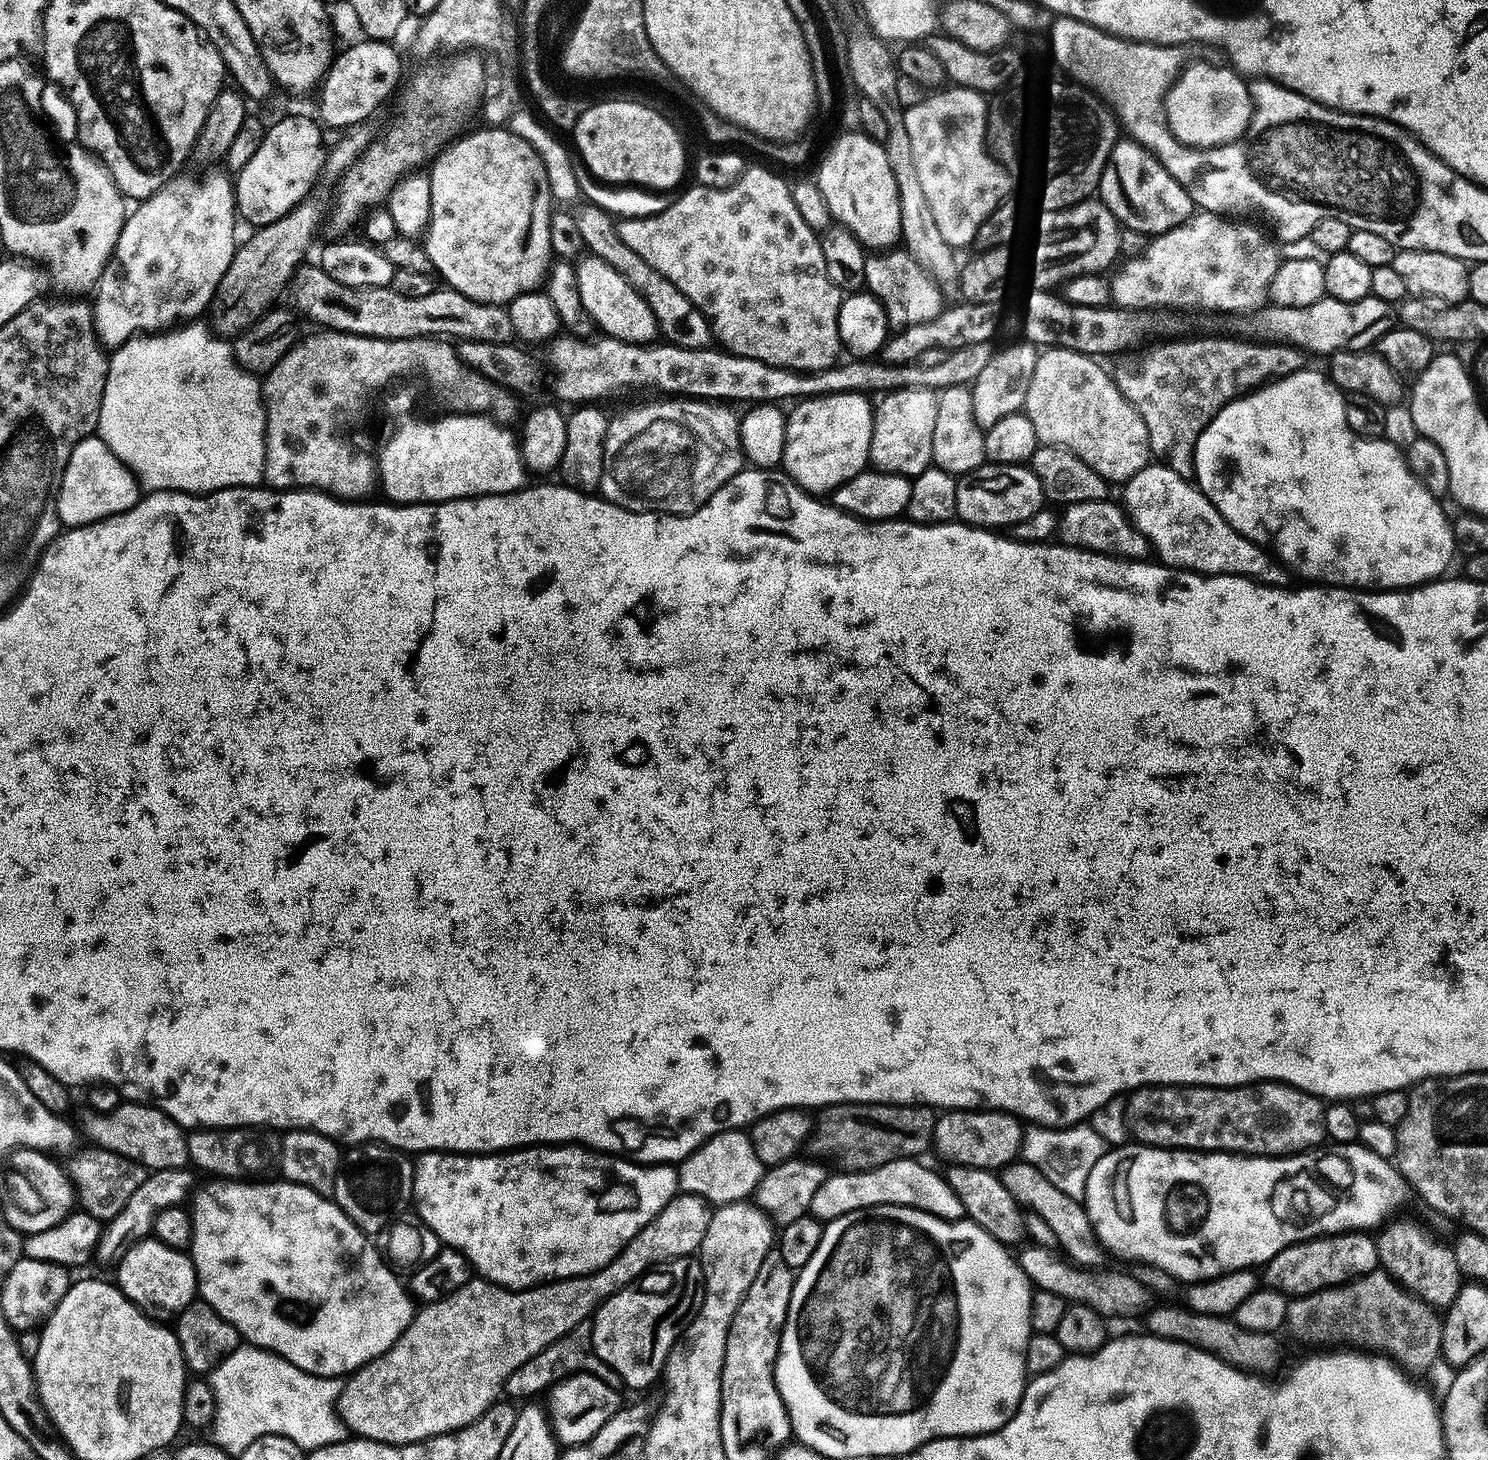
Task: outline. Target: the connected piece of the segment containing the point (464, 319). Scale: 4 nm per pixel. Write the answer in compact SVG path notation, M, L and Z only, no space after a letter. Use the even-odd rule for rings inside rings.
M305 262L292 275L291 292L295 311L301 317L309 316L321 329L346 332L349 336L373 336L383 340L427 336L499 344L509 343L514 336L507 307L474 302L474 298L466 298L466 294L458 294L447 286L433 287L432 292L422 294L422 298L406 298L391 286L342 286L342 282L334 282L334 278L315 263Z

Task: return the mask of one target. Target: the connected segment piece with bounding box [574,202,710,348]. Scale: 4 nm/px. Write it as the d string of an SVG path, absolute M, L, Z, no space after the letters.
M580 203L575 205L577 208L574 209L574 215L578 224L578 234L582 234L584 239L585 249L591 255L602 258L602 262L606 262L614 270L618 270L618 274L622 274L622 278L626 278L626 282L630 286L634 286L637 294L650 306L656 319L659 335L667 343L676 344L679 348L709 347L708 320L701 312L694 311L686 294L682 294L682 290L678 290L678 286L674 286L674 282L670 282L662 274L658 274L658 270L654 270L654 266L650 266L650 262L638 258L638 254L634 254L634 250L630 250L630 246L626 246L626 242L622 242L616 229L617 221L611 215L596 204Z

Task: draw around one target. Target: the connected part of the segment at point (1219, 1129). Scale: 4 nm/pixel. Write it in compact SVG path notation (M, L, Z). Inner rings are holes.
M1257 1082L1255 1084L1241 1084L1239 1088L1211 1088L1205 1084L1169 1084L1167 1086L1145 1086L1135 1089L1131 1093L1132 1100L1127 1101L1130 1117L1130 1132L1139 1143L1149 1144L1155 1148L1183 1148L1185 1150L1203 1150L1205 1152L1234 1152L1245 1156L1291 1156L1298 1152L1306 1152L1323 1145L1326 1140L1324 1131L1325 1105L1321 1097L1311 1096L1300 1088L1279 1082Z

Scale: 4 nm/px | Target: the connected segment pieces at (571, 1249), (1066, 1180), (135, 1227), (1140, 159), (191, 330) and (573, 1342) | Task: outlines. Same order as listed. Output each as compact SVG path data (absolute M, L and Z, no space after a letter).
M558 1144L555 1146L529 1146L526 1148L518 1148L515 1150L509 1150L507 1152L498 1152L495 1154L461 1154L458 1152L422 1152L415 1157L414 1160L414 1182L412 1183L412 1204L414 1205L414 1212L416 1212L420 1217L418 1217L419 1223L423 1225L429 1233L432 1232L441 1241L441 1245L453 1248L462 1253L466 1259L468 1259L469 1264L472 1265L475 1275L477 1277L489 1280L491 1284L500 1284L504 1288L510 1288L513 1290L523 1290L525 1288L534 1288L538 1284L545 1282L551 1282L554 1280L569 1280L572 1276L585 1276L590 1274L594 1270L598 1270L602 1266L606 1266L621 1250L626 1246L626 1242L630 1242L630 1238L634 1238L634 1234L638 1234L638 1230L642 1230L647 1224L652 1221L652 1219L657 1216L662 1209L669 1204L673 1198L678 1194L677 1187L677 1169L675 1167L669 1166L667 1164L638 1164L627 1158L621 1158L615 1154L605 1154L603 1152L595 1151L591 1148L586 1148L583 1146L577 1146L575 1144Z
M1087 1123L1073 1124L1070 1128L1046 1128L1028 1126L1024 1128L1024 1137L1020 1143L1020 1156L1027 1164L1034 1165L1062 1194L1070 1194L1070 1198L1083 1201L1086 1190L1086 1178L1090 1178L1090 1170L1098 1163L1106 1151L1104 1139Z
M187 1167L155 1170L145 1175L142 1186L130 1194L130 1202L114 1219L103 1225L100 1240L96 1243L95 1263L115 1265L132 1245L145 1239L152 1232L152 1224L156 1221L156 1213L183 1205L193 1191L192 1176Z
M1121 138L1116 141L1114 150L1112 151L1112 159L1110 167L1118 174L1118 182L1120 188L1124 192L1124 199L1129 209L1136 211L1135 227L1141 230L1151 230L1156 228L1160 232L1169 232L1172 228L1179 228L1194 214L1194 205L1192 196L1184 189L1170 173L1166 170L1166 166L1162 166L1162 162L1154 153L1137 144L1131 138Z
M190 322L162 333L141 334L127 340L108 356L106 390L102 394L102 410L96 432L102 442L136 477L136 483L145 493L155 491L188 492L192 495L207 495L220 489L257 487L264 477L265 468L265 410L261 381L236 363L231 343L214 335L207 325Z
M585 1322L574 1326L572 1332L567 1332L562 1338L558 1338L553 1344L548 1344L538 1354L534 1354L534 1358L530 1358L530 1362L522 1362L522 1366L518 1366L518 1370L514 1370L514 1374L510 1374L510 1378L506 1378L504 1383L504 1392L507 1393L513 1401L524 1402L527 1396L536 1396L547 1393L548 1389L557 1381L563 1380L565 1376L572 1376L575 1372L589 1372L591 1376L602 1378L602 1382L606 1382L606 1386L619 1389L621 1387L618 1374L614 1374L614 1370L610 1370L610 1366L606 1366L606 1362L602 1362L602 1358L598 1358L598 1354L592 1345L592 1326L591 1323Z

